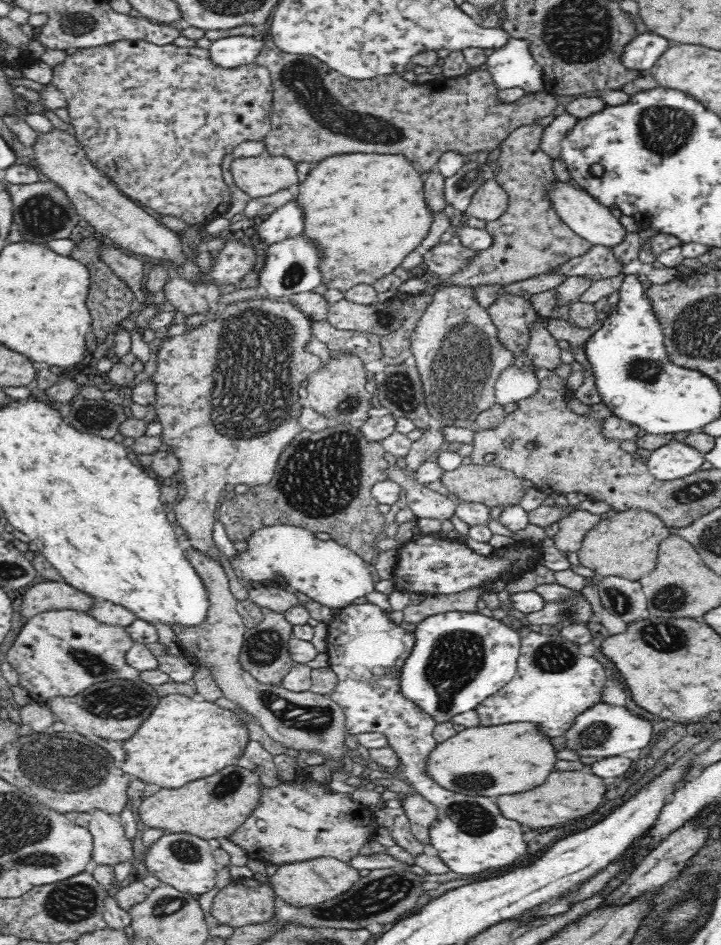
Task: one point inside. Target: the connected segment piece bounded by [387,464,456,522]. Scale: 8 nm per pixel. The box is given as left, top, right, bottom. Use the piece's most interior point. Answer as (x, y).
(425, 503)

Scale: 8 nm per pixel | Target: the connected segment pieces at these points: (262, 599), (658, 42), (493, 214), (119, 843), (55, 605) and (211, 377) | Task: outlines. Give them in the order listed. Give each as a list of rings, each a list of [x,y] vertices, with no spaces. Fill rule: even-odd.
[[[248,583],[246,587],[249,592],[249,599],[264,609],[283,614],[289,608],[300,605],[298,597],[287,591],[286,588],[260,585],[260,583]]]
[[[640,34],[633,38],[624,48],[621,62],[624,67],[638,71],[640,74],[648,74],[649,70],[666,50],[670,48],[668,40],[658,34]]]
[[[488,178],[474,192],[472,201],[463,216],[475,216],[489,223],[506,212],[508,200],[507,193],[498,184],[498,181]]]
[[[93,809],[86,826],[93,836],[91,859],[98,865],[128,862],[133,858],[132,839],[120,822],[120,815]]]
[[[46,581],[31,584],[22,598],[22,616],[32,618],[41,612],[73,610],[87,612],[96,600],[66,582]]]
[[[268,298],[246,299],[244,302],[234,302],[226,306],[225,311],[221,315],[213,315],[213,319],[206,319],[206,324],[194,330],[185,332],[176,337],[170,337],[162,340],[159,350],[159,358],[156,372],[153,375],[152,381],[156,385],[156,402],[153,403],[154,409],[157,413],[157,421],[162,425],[161,440],[162,444],[168,446],[168,452],[174,454],[179,461],[180,481],[184,482],[186,495],[173,504],[173,512],[176,517],[176,524],[181,525],[186,531],[186,535],[190,538],[191,548],[205,552],[208,556],[214,559],[220,556],[220,550],[215,546],[212,538],[214,526],[214,514],[218,509],[216,502],[220,498],[220,491],[225,488],[227,484],[237,486],[244,484],[250,487],[260,487],[268,484],[273,480],[274,474],[277,472],[278,462],[282,451],[290,445],[290,442],[302,432],[299,426],[299,416],[306,405],[305,400],[300,398],[298,391],[302,380],[306,380],[313,372],[320,368],[320,357],[314,353],[310,353],[306,349],[307,344],[313,336],[312,329],[313,321],[308,318],[298,306],[291,300],[282,300]]]

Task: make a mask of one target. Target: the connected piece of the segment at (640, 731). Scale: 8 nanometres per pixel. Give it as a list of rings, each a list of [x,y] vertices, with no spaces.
[[[600,702],[578,714],[574,724],[564,730],[565,747],[578,756],[594,756],[596,759],[618,756],[622,752],[641,750],[652,740],[652,724],[640,716],[636,716],[623,706]]]

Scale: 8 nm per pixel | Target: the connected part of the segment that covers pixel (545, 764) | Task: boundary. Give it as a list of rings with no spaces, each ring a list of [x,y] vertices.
[[[532,723],[466,728],[437,743],[426,756],[424,773],[438,786],[466,796],[502,796],[542,784],[554,770],[556,749]]]

